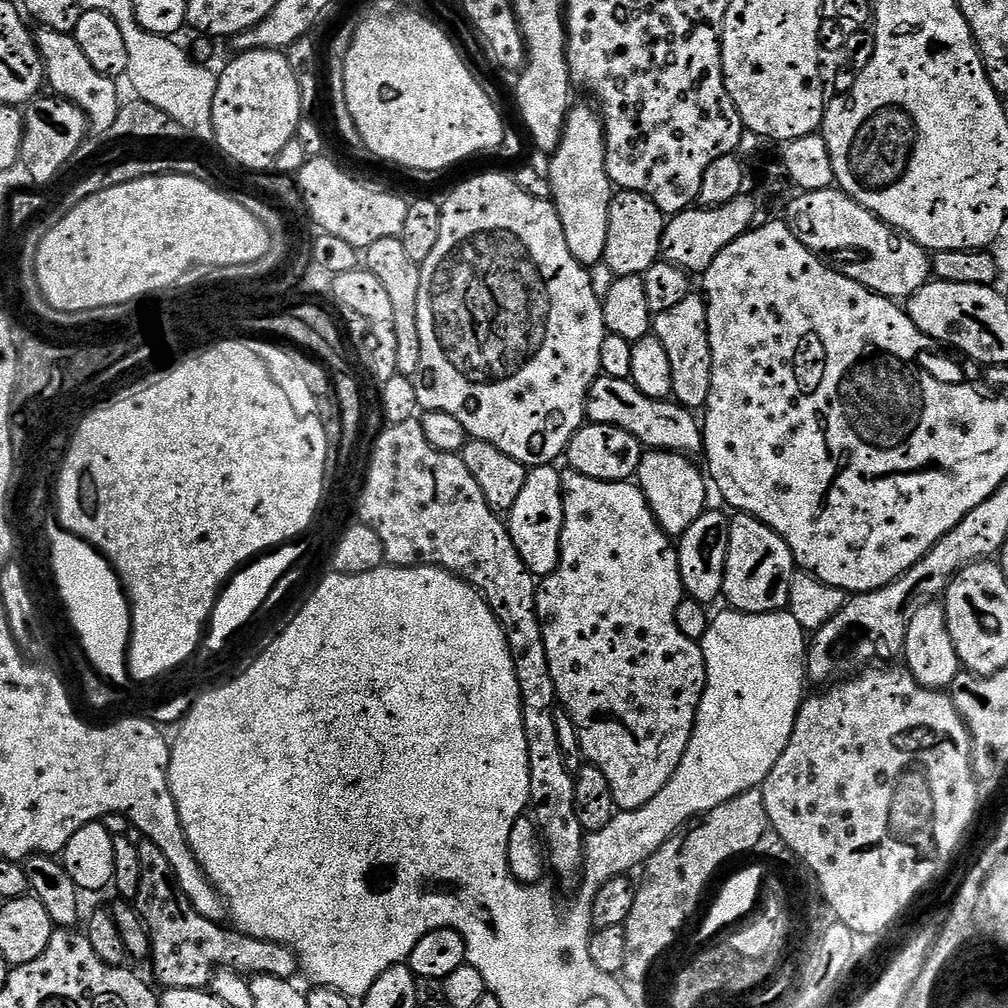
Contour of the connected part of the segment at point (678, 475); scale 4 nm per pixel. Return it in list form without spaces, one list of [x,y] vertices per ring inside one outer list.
[[[663,450],[645,451],[640,459],[638,487],[644,491],[648,505],[661,528],[673,538],[684,535],[684,531],[706,510],[708,488],[704,485],[705,473],[691,464],[687,455]]]

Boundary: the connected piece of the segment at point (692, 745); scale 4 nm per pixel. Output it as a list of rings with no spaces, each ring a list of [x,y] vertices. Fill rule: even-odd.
[[[788,610],[766,614],[727,611],[711,617],[708,629],[699,641],[700,649],[704,651],[708,684],[698,706],[696,725],[686,746],[686,754],[682,754],[676,773],[662,790],[658,790],[658,794],[654,794],[654,798],[650,798],[650,802],[646,802],[646,806],[632,812],[617,811],[610,826],[602,826],[602,830],[591,833],[584,841],[584,883],[571,901],[576,908],[576,920],[592,920],[592,905],[604,884],[601,880],[592,880],[592,860],[602,860],[620,876],[632,874],[639,864],[640,867],[647,865],[650,857],[689,822],[730,802],[738,794],[760,788],[790,742],[796,715],[806,699],[806,653],[810,647],[806,631]]]

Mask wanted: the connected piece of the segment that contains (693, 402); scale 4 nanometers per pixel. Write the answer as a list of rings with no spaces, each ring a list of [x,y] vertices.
[[[690,294],[682,298],[678,306],[659,313],[654,320],[654,334],[660,339],[662,346],[666,346],[666,354],[670,358],[675,403],[682,404],[689,410],[703,409],[712,389],[712,350],[708,337],[708,306],[705,297]]]

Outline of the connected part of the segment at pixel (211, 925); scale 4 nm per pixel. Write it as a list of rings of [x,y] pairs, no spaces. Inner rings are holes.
[[[141,839],[138,847],[142,882],[138,882],[134,907],[148,927],[152,943],[150,965],[156,971],[155,983],[160,983],[161,989],[207,989],[212,983],[212,976],[221,966],[235,968],[245,974],[295,977],[298,961],[292,949],[273,940],[246,936],[239,930],[227,932],[223,923],[202,918],[202,914],[190,906],[190,898],[186,898],[182,886],[178,886],[178,877],[174,875],[174,866],[170,866],[170,858],[166,858],[166,854],[162,854],[162,850],[158,850],[158,846],[149,840]]]

